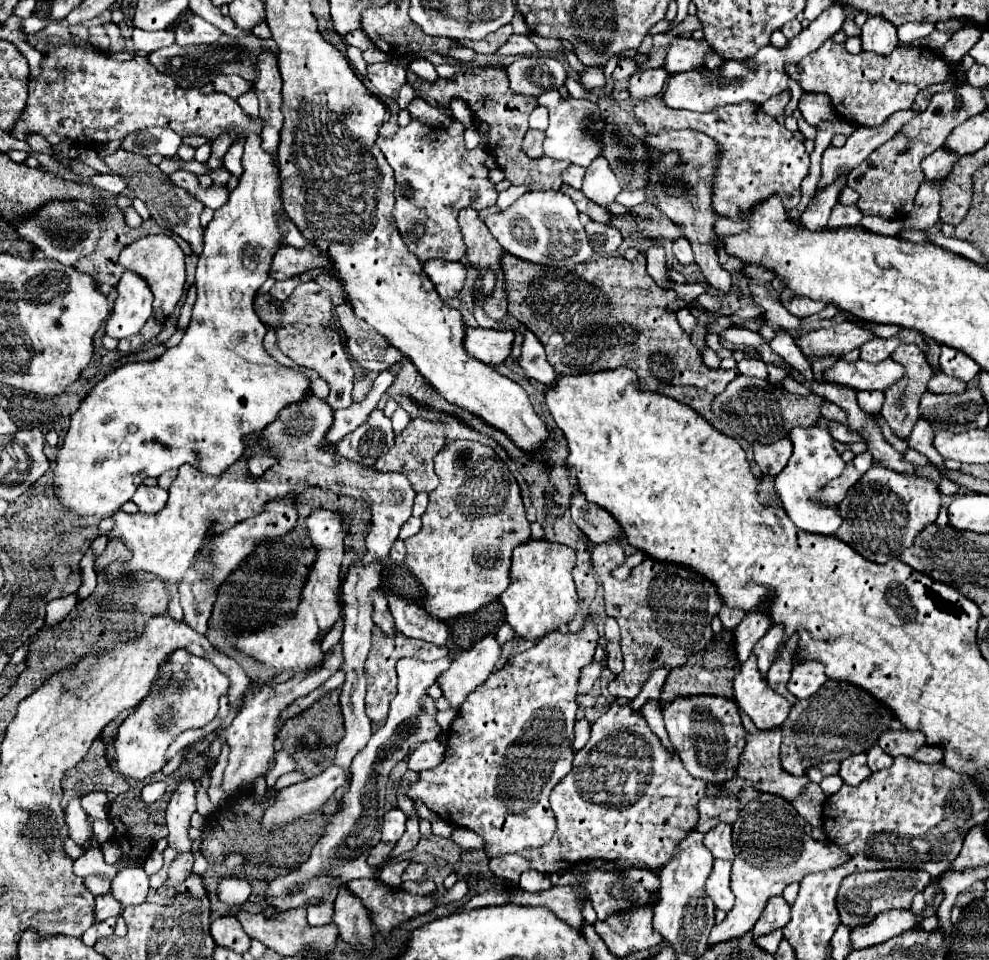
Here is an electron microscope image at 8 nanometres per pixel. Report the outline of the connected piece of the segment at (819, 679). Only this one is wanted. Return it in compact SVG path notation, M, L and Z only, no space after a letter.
M801 659L793 665L791 679L787 689L797 697L797 699L807 699L813 695L823 683L827 681L825 667L815 661L815 659Z

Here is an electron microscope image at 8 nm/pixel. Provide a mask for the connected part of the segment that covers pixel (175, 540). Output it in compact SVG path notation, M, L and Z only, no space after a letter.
M315 393L313 395L305 395L299 403L291 403L289 407L281 409L279 417L271 425L267 425L265 431L259 433L259 439L253 439L253 441L261 441L263 449L269 449L269 453L273 453L277 457L277 463L273 467L269 467L261 477L251 477L249 475L245 457L239 459L233 467L229 467L227 471L223 471L223 475L217 475L217 477L215 475L207 475L207 473L203 473L203 471L199 471L199 469L195 469L191 465L185 465L185 467L179 467L179 475L177 475L177 479L169 487L169 501L165 503L165 507L159 513L147 515L147 513L139 511L135 515L129 515L125 511L115 511L111 515L111 519L115 521L115 525L111 529L111 537L123 539L125 547L135 557L135 567L141 569L141 571L155 573L167 585L167 591L169 591L169 615L173 615L173 619L181 619L183 617L183 609L181 609L181 603L179 603L181 601L179 583L183 579L183 573L193 563L193 559L195 559L195 555L197 555L205 535L209 533L211 523L215 523L215 531L231 529L235 523L245 521L245 519L255 517L257 513L261 513L263 505L267 501L277 499L277 497L285 497L293 489L297 493L301 493L305 487L317 485L317 487L325 487L325 489L331 489L331 491L337 491L337 493L343 493L343 495L349 495L349 497L365 499L371 505L371 523L373 523L373 527L371 527L371 531L367 535L365 563L379 561L383 565L389 565L389 549L391 549L393 541L399 535L399 527L411 517L415 491L409 485L407 477L397 473L397 471L385 471L383 473L383 471L377 471L373 467L353 463L351 459L335 461L335 457L337 457L335 445L333 447L325 447L325 437L327 437L327 431L329 431L329 423L333 423L333 409L323 399L319 399Z

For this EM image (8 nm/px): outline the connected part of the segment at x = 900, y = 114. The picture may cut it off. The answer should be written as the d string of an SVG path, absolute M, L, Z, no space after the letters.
M915 109L897 111L877 127L857 127L843 147L827 147L823 153L823 173L819 183L831 183L833 179L837 179L837 167L841 167L841 163L849 163L849 169L857 167L879 145L893 139L903 129L903 125L917 115L919 111Z

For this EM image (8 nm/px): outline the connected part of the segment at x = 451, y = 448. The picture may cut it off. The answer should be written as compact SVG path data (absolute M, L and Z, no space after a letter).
M453 441L437 453L435 473L439 477L439 485L429 493L429 507L421 517L423 525L417 535L405 539L405 565L427 591L423 609L433 617L453 619L477 611L507 589L511 551L517 543L531 539L531 531L519 483L491 447L477 441Z

